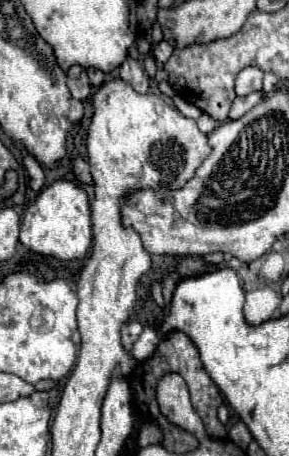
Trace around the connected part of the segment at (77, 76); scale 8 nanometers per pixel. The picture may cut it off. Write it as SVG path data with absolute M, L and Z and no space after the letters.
M74 65L70 67L70 71L67 72L67 86L72 93L74 99L80 99L84 101L92 89L90 89L90 83L88 83L88 75L86 69L80 67L80 65Z

